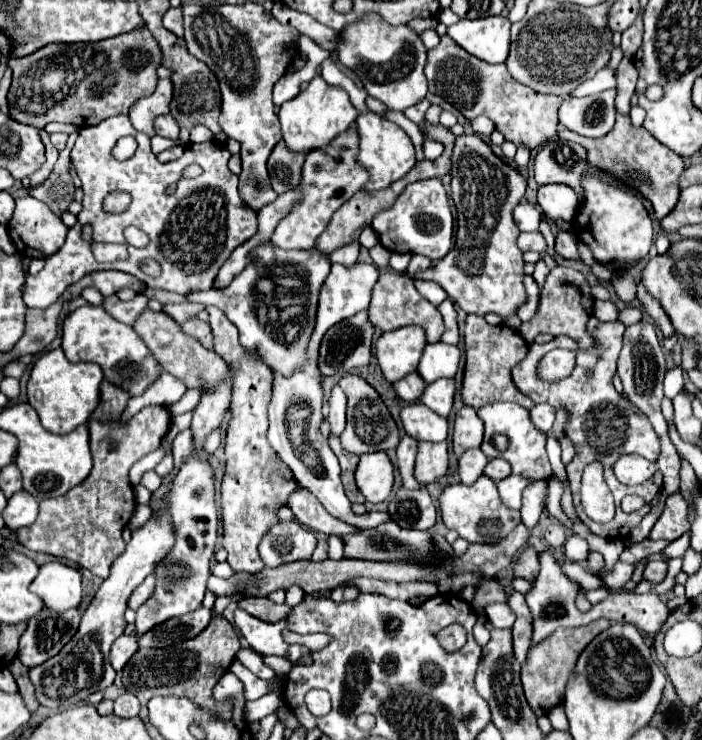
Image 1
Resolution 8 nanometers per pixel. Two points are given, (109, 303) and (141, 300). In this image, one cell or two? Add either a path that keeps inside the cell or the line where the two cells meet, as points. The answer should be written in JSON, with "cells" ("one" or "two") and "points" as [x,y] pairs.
{"cells":"one","points":[[110,308]]}

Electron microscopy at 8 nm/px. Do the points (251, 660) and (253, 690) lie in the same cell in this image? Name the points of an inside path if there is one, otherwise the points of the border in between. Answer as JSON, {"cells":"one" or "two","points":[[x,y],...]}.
{"cells":"two","points":[[237,659],[246,668],[249,668],[252,672],[254,672],[254,674],[256,674],[256,676],[259,676],[260,678],[269,680],[277,677]]}

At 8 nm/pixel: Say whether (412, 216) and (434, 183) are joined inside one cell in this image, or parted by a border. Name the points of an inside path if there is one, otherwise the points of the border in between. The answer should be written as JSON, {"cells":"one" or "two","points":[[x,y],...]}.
{"cells":"one","points":[[426,196]]}

